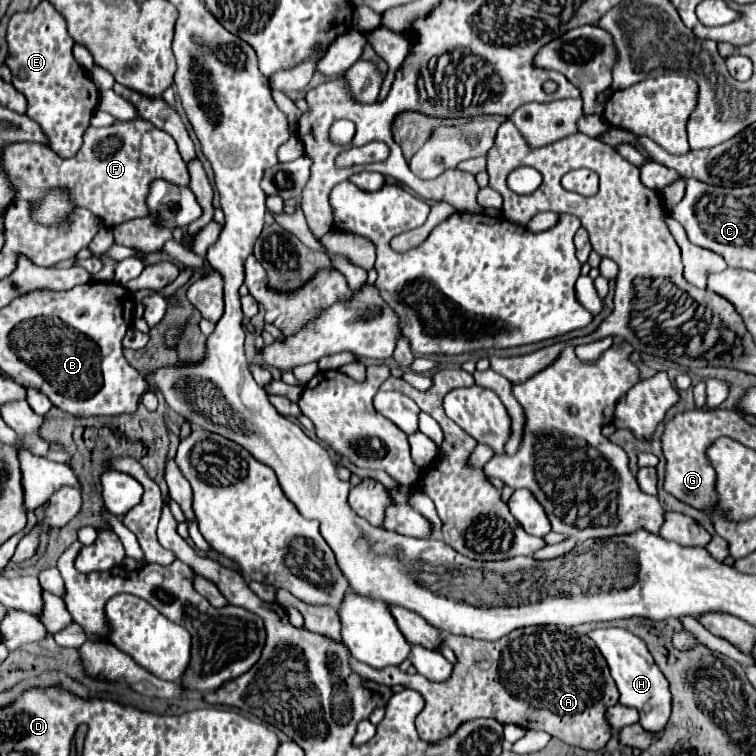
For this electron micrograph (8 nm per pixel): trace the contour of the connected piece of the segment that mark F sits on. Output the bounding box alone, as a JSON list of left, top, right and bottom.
[1,118,189,228]

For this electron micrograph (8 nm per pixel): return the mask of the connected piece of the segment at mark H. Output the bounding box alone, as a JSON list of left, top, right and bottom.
[589,628,671,734]

